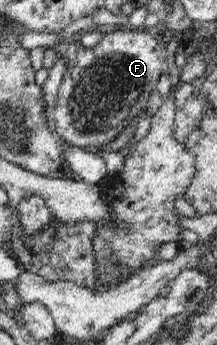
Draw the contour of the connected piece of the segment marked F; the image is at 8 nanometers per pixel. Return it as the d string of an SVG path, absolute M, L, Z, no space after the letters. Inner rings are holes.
M122 28L99 39L91 48L77 47L78 63L63 74L58 90L57 104L53 107L55 137L64 138L70 146L92 151L94 147L107 145L120 134L148 105L148 98L166 71L166 42L161 34L145 28Z

